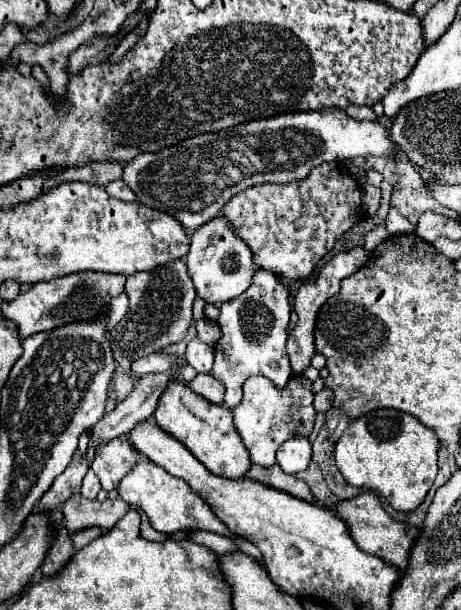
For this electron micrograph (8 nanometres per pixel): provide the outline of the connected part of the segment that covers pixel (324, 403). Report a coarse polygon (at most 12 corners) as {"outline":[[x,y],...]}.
{"outline":[[330,388],[314,394],[316,412],[326,412],[332,406]]}

